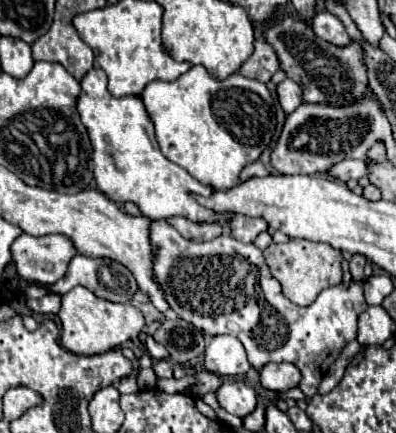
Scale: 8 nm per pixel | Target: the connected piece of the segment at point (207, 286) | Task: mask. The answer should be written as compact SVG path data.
M165 219L153 221L149 227L149 241L153 243L153 273L159 287L165 291L169 307L187 323L209 331L211 335L235 335L255 369L267 365L267 361L291 361L299 367L302 379L299 388L307 398L317 393L317 385L327 369L335 363L341 349L357 337L357 317L369 307L363 297L363 283L349 281L323 289L315 303L299 307L291 303L283 293L279 281L269 273L263 253L253 243L241 243L231 235L221 235L211 241L189 241L169 227Z

